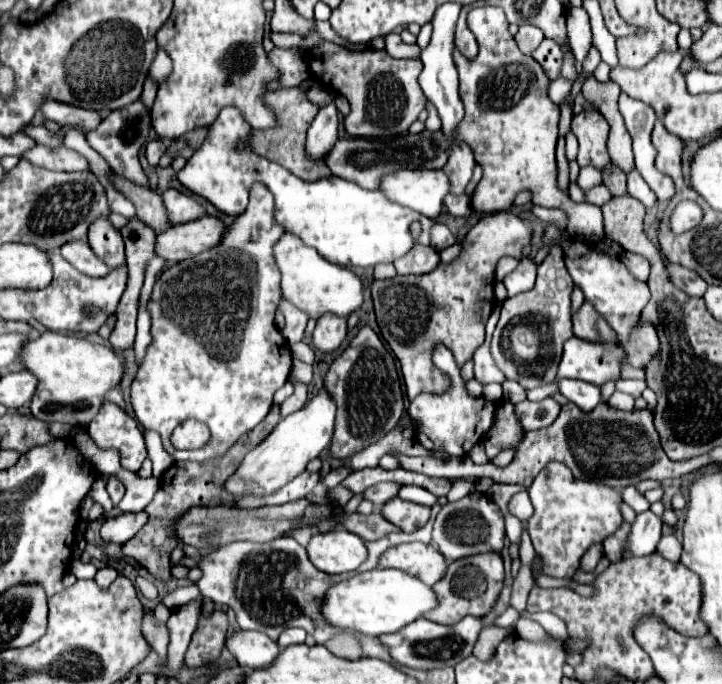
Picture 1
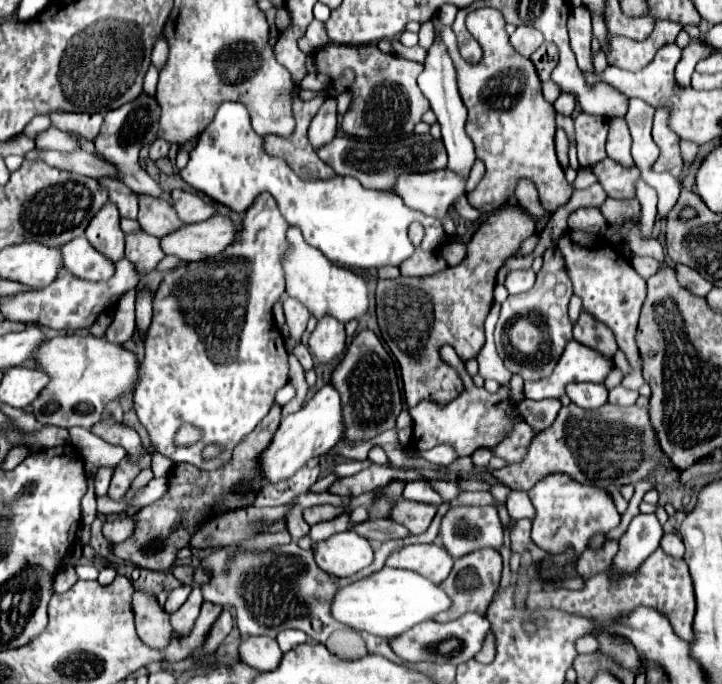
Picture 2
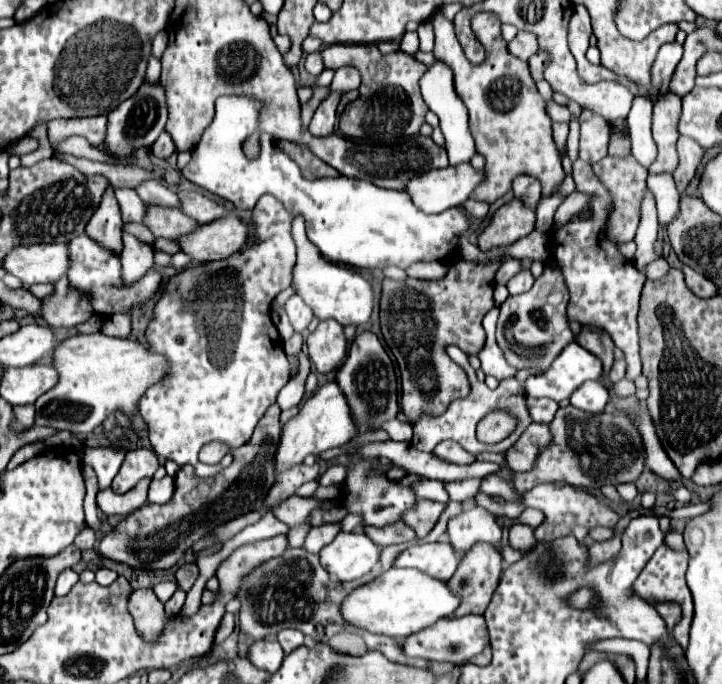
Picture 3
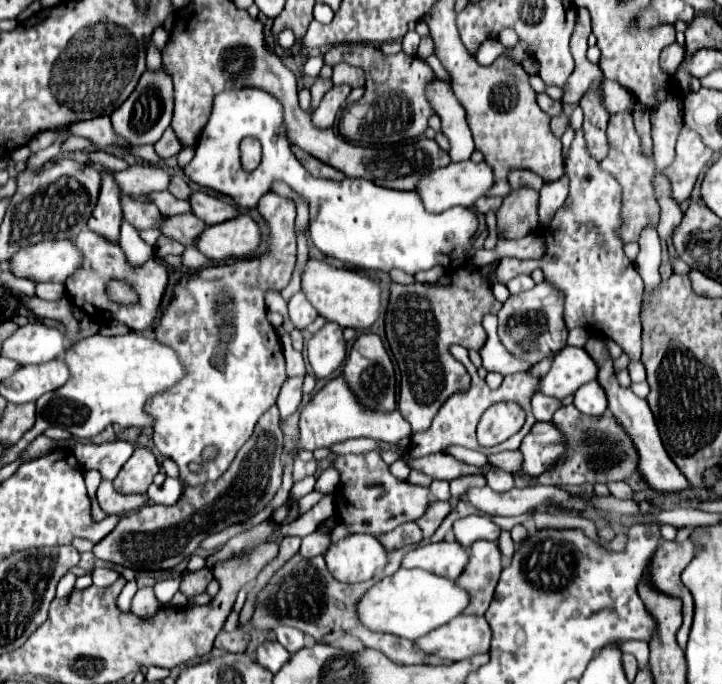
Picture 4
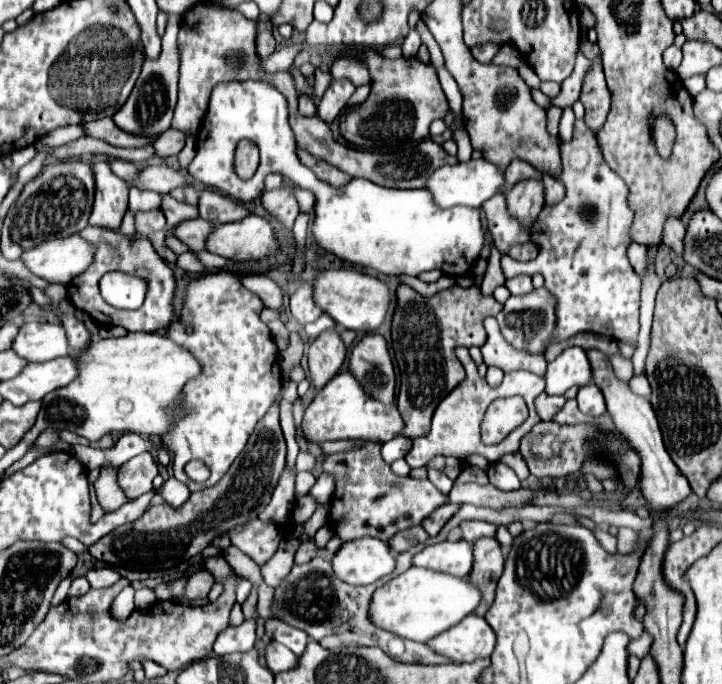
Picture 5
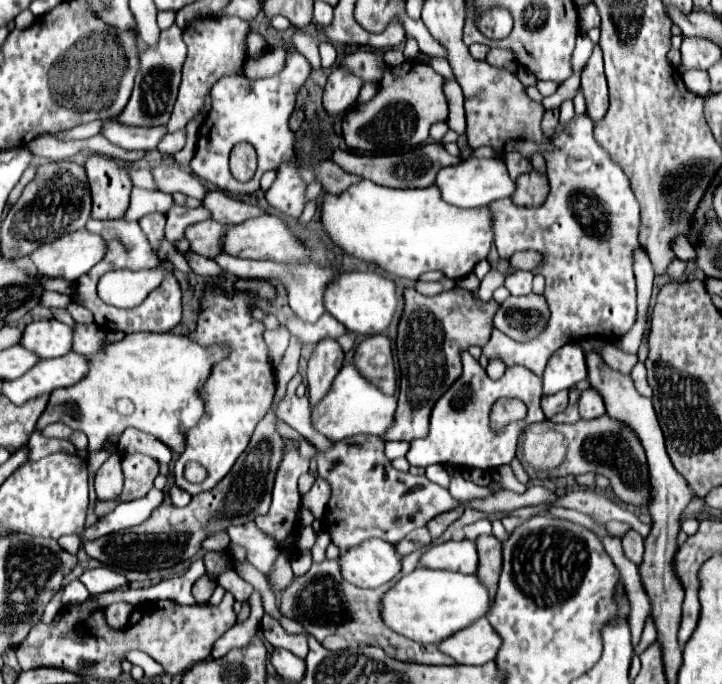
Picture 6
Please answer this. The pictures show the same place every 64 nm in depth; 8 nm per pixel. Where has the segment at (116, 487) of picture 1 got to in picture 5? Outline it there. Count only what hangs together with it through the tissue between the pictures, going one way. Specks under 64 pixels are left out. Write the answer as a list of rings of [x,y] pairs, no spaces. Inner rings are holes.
[[[140,454],[120,466],[118,482],[128,498],[138,498],[152,490],[152,480],[156,474],[156,460],[150,454]]]

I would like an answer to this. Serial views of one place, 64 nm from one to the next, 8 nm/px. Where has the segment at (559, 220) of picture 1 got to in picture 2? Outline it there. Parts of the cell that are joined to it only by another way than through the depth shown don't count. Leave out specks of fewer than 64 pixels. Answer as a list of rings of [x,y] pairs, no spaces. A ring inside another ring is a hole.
[[[520,180],[518,186],[516,186],[516,194],[514,196],[516,196],[520,208],[524,208],[528,214],[532,214],[536,218],[544,214],[544,208],[542,208],[542,204],[538,200],[538,190],[536,190],[534,182]]]

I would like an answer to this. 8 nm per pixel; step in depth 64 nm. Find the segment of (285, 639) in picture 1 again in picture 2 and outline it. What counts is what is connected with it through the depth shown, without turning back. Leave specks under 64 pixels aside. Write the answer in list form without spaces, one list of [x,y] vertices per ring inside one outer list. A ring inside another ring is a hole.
[[[284,630],[284,632],[280,632],[280,634],[276,636],[276,640],[278,640],[282,652],[288,652],[288,650],[292,650],[294,646],[304,644],[304,642],[306,642],[306,636],[304,636],[304,632],[300,632],[300,630]]]

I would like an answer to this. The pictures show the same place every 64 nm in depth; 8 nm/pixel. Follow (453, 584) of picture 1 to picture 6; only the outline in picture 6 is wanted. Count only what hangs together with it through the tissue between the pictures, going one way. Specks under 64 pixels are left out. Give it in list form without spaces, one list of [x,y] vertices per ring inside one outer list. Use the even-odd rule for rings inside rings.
[[[484,534],[476,538],[476,548],[480,552],[480,568],[476,576],[482,584],[488,586],[488,590],[496,592],[502,568],[502,542],[492,534]]]

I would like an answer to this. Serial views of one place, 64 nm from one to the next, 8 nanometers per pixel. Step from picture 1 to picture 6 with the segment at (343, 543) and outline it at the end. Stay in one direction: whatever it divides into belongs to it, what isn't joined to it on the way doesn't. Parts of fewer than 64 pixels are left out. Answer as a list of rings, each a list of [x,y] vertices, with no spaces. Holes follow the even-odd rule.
[[[366,540],[360,548],[352,548],[340,556],[340,568],[344,580],[350,580],[358,588],[378,588],[402,570],[402,562],[396,554],[396,548],[384,540]]]

